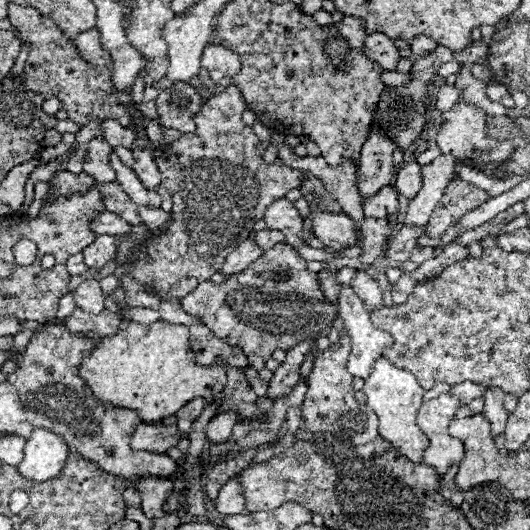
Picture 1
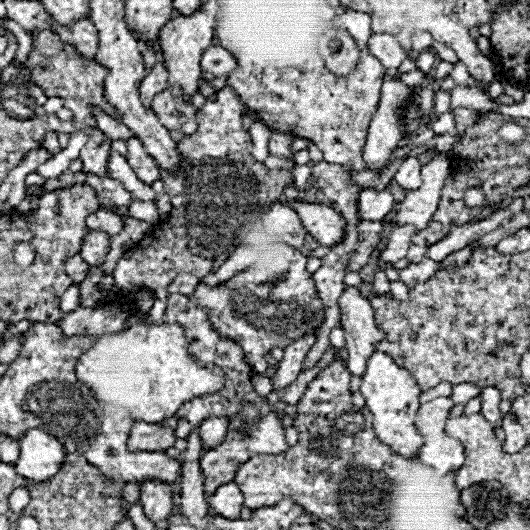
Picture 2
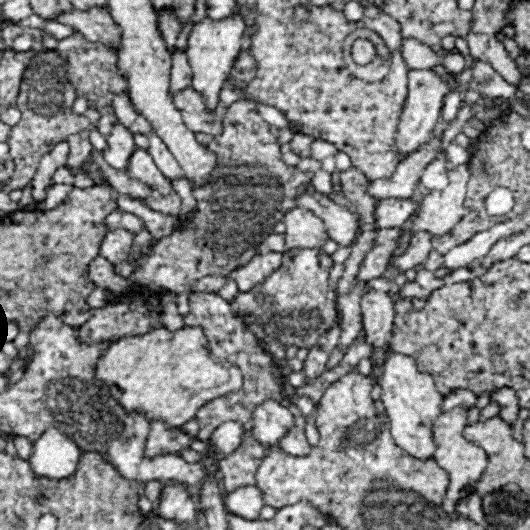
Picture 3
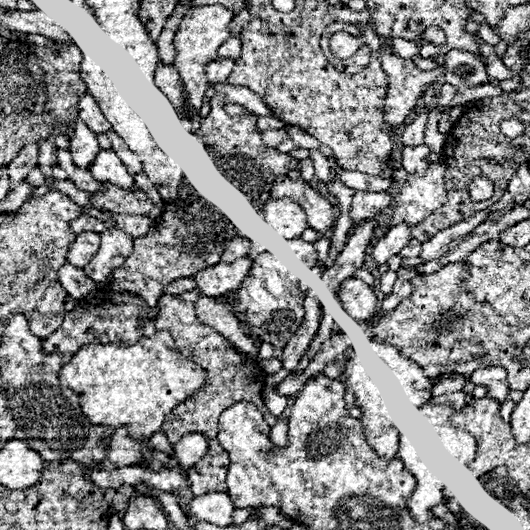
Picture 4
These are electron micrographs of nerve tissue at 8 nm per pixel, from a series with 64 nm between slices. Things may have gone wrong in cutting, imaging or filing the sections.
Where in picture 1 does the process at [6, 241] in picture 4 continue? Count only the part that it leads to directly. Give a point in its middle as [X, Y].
[63, 229]

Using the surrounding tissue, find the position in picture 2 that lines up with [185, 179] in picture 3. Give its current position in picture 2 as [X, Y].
[160, 177]

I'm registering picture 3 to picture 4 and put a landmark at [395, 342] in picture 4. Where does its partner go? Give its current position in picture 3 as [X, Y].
[409, 354]

